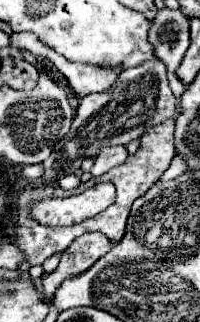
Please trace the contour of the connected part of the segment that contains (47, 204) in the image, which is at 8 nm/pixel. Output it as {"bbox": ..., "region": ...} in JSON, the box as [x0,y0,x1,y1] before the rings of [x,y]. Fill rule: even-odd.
{"bbox":[31,183,115,227],"region":[[[97,183],[73,197],[45,197],[31,203],[31,219],[47,227],[75,225],[105,211],[115,201],[115,185]]]}

